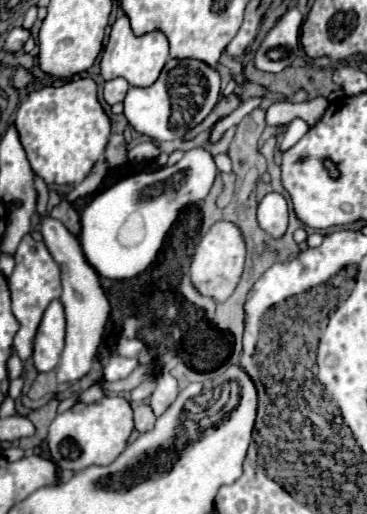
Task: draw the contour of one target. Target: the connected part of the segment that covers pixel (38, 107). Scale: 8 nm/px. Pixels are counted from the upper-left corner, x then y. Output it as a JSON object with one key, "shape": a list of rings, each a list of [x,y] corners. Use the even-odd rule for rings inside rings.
{"shape":[[[78,77],[64,87],[40,87],[28,93],[16,111],[16,129],[32,171],[44,179],[46,185],[78,185],[92,169],[92,165],[104,157],[104,147],[110,137],[110,119],[104,113],[96,97],[96,83],[90,77]]]}

